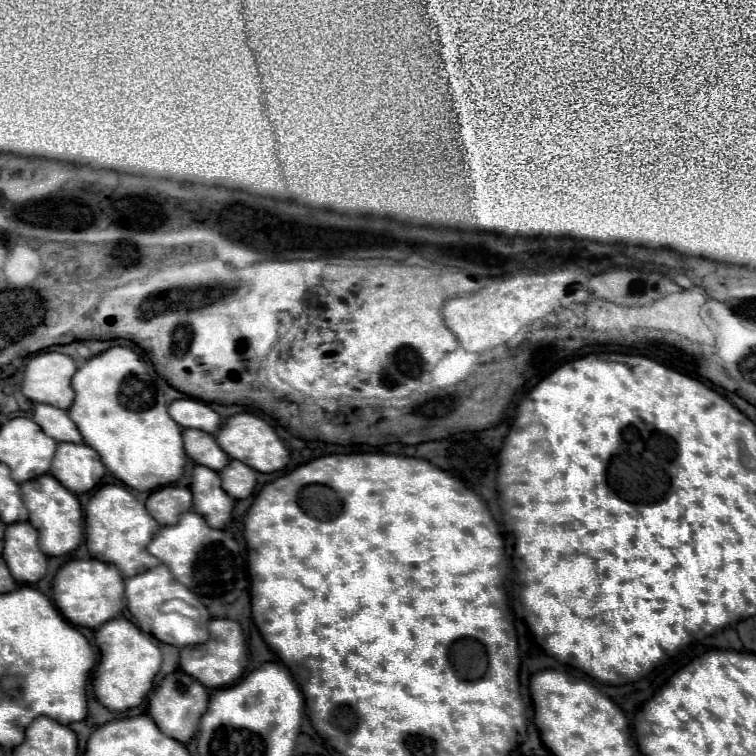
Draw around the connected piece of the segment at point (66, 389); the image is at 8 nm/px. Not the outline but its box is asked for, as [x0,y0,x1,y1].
[22,352,76,410]

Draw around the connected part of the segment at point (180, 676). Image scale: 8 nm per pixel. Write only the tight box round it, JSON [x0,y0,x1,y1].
[148,670,208,744]

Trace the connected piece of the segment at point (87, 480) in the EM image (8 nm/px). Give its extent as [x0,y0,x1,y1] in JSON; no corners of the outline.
[50,444,106,494]

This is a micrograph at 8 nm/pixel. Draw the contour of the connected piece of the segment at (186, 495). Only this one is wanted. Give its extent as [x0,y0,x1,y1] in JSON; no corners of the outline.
[146,486,192,526]

